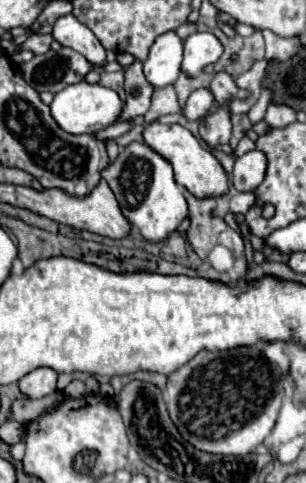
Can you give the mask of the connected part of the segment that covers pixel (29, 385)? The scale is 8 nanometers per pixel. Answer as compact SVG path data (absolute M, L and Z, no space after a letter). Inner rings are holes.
M36 368L34 372L26 374L18 384L22 394L26 394L28 398L44 398L56 390L56 380L58 372L54 372L52 368Z

